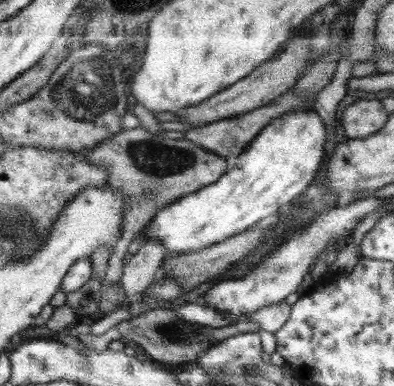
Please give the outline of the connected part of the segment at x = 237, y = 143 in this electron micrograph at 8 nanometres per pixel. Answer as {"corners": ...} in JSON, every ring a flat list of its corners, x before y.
{"corners":[[288,90,265,106,239,114,237,117,232,117,231,119,218,120,217,122,200,126,200,128,192,128,184,132,185,138,192,144,204,147,211,153,216,153,224,158,228,155,238,155,238,153,242,153,247,149,249,143,252,142,256,135,260,133,266,125,272,122,272,120,298,108,310,110,312,109,312,103,313,101,310,97,308,97,308,99,302,99,302,97,298,97,296,91]]}

